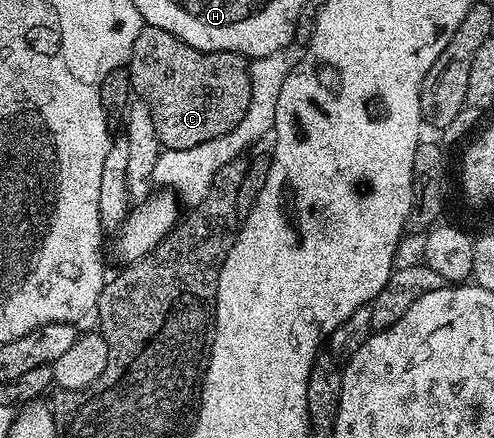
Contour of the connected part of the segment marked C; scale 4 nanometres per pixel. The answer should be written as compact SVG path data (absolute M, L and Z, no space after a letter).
M143 25L128 63L131 91L152 112L159 147L187 150L231 134L252 100L250 62L243 54L201 50L184 44L164 28Z

